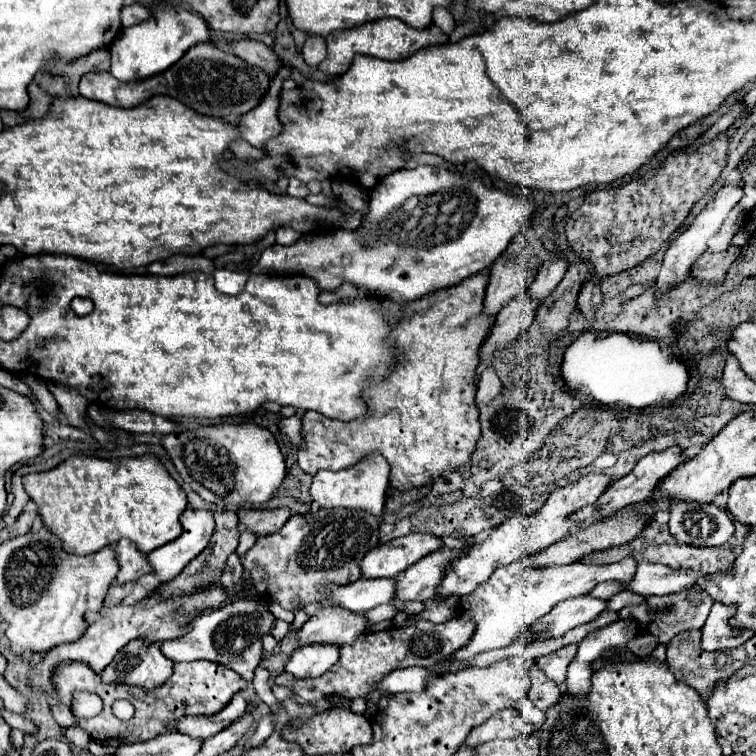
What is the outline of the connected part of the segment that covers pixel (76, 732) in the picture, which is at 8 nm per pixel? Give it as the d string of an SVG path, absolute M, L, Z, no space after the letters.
M70 726L70 728L66 728L66 736L68 736L68 740L74 744L74 746L78 746L80 750L88 750L88 744L90 744L90 736L82 730L82 728L78 728L78 726Z

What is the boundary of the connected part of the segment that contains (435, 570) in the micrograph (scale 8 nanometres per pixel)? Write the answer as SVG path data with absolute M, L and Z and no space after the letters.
M436 550L430 556L424 556L422 560L418 560L412 568L404 570L398 578L396 578L396 592L394 592L394 600L392 606L396 610L404 610L406 602L414 602L414 600L430 600L436 596L436 584L440 584L440 576L444 576L444 570L448 566L448 562L452 562L456 556L464 554L466 550Z

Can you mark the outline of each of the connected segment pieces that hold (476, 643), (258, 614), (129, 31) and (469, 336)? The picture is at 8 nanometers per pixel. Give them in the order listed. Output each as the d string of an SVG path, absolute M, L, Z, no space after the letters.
M632 558L620 560L620 564L608 564L608 566L586 566L582 562L566 564L566 566L552 566L552 568L528 568L528 560L512 562L504 568L496 568L496 572L490 576L488 582L480 584L474 592L460 598L462 614L476 624L476 630L470 638L470 642L442 660L440 664L448 662L470 662L474 656L486 650L494 648L506 648L514 640L520 638L520 634L530 628L538 618L548 614L558 602L588 594L596 584L606 580L618 580L628 582L636 570L636 562Z
M252 600L230 602L210 614L198 616L190 630L176 638L160 644L162 654L172 662L192 662L192 660L210 660L238 672L248 684L252 684L254 668L262 660L262 636L272 630L274 616L266 604L256 604Z
M152 8L152 18L148 22L124 28L120 36L110 44L110 74L124 84L130 80L156 76L176 64L188 52L188 48L200 42L210 42L210 28L202 16L182 8Z
M478 274L462 280L452 288L438 288L416 302L408 302L404 320L400 320L392 328L392 336L388 338L400 350L400 360L392 376L388 376L388 380L384 380L382 384L374 384L374 388L366 392L368 402L374 408L374 414L352 422L340 422L340 420L330 420L312 410L306 412L302 418L306 448L298 450L298 466L306 474L314 476L318 470L350 468L360 460L364 460L368 454L380 452L390 464L390 488L412 490L412 488L426 486L434 478L442 476L446 470L456 470L454 466L468 464L480 440L478 408L474 404L478 366L480 366L478 350L492 324L490 318L482 316L486 286L488 286L488 276Z

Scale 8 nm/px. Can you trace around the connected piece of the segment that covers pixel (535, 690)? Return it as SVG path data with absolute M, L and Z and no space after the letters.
M532 666L532 670L530 670L530 682L532 684L530 684L528 696L544 696L544 710L552 708L552 704L558 704L558 700L562 696L558 686L554 682L550 682L546 678L546 674L542 670L538 670L536 666Z

